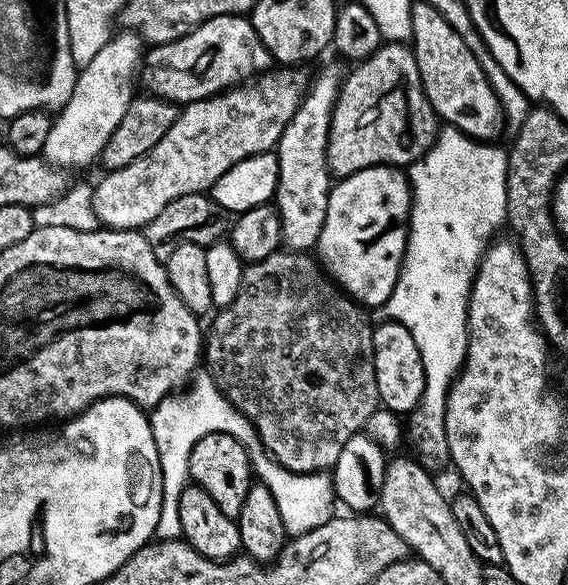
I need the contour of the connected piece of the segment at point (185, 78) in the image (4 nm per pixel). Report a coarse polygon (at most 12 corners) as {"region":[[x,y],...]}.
{"region":[[251,19],[149,47],[149,93],[193,104],[271,69]]}

